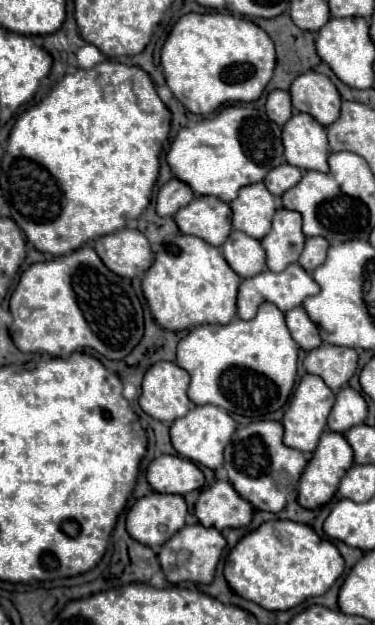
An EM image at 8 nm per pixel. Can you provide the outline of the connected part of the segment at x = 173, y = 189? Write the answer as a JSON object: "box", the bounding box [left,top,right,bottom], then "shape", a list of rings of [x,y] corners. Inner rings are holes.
{"box":[156,179,194,217],"shape":[[[170,179],[162,189],[158,191],[158,203],[156,203],[156,213],[166,217],[174,215],[180,207],[188,205],[194,199],[194,191],[180,179]]]}

